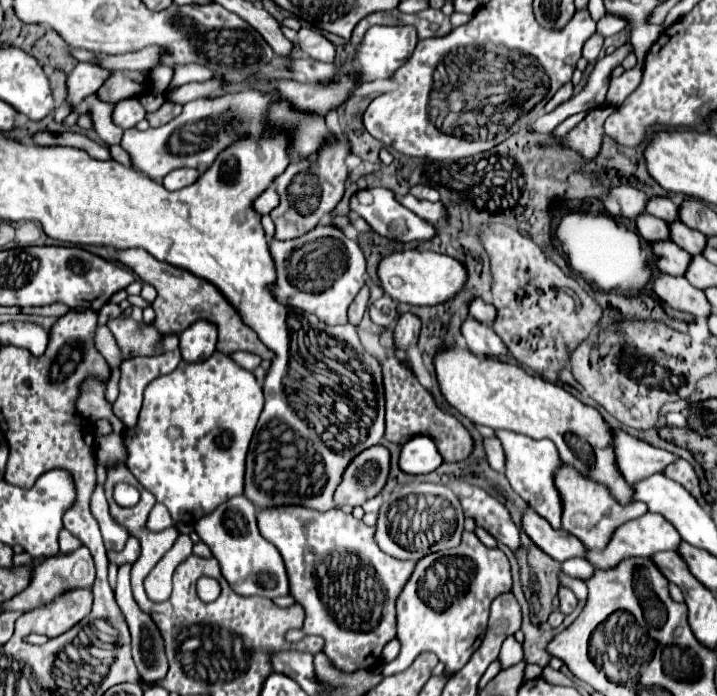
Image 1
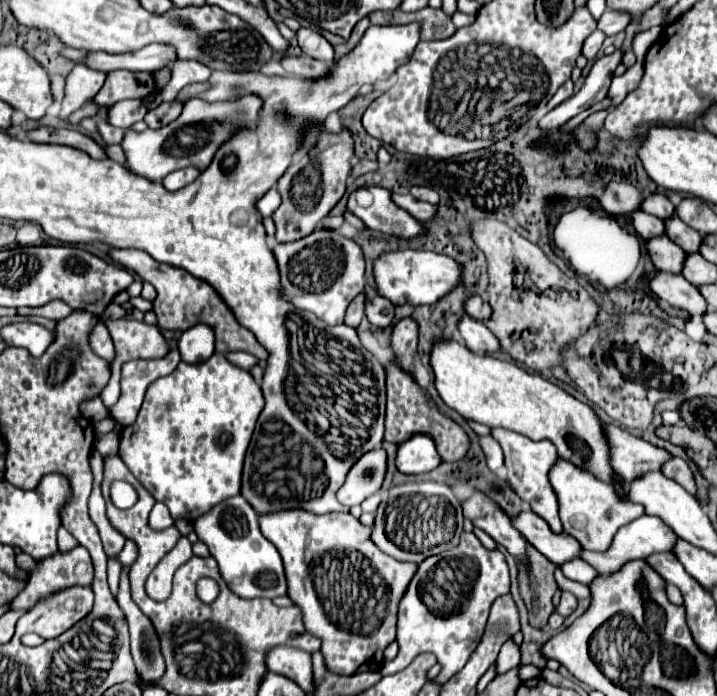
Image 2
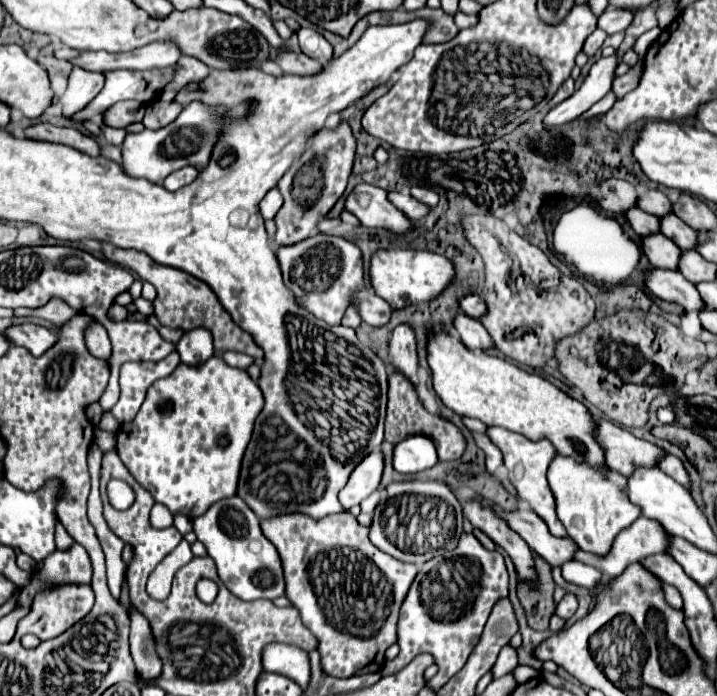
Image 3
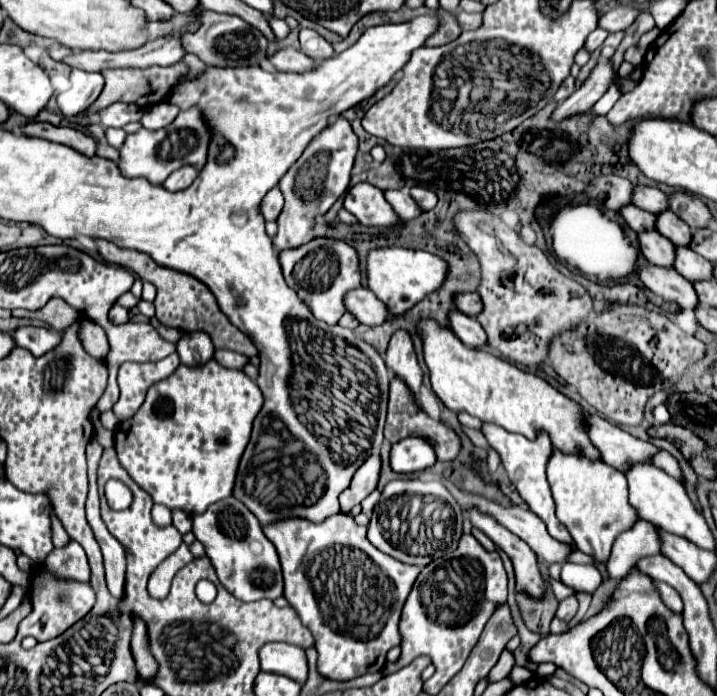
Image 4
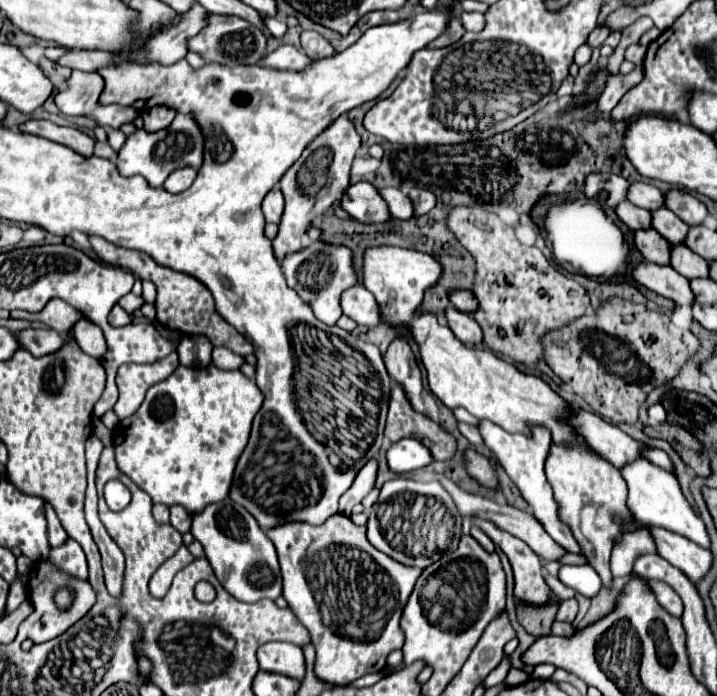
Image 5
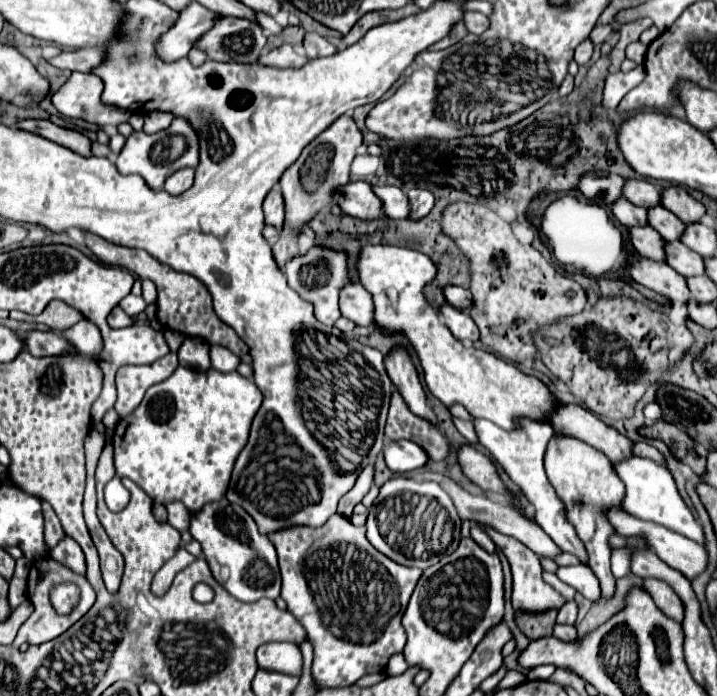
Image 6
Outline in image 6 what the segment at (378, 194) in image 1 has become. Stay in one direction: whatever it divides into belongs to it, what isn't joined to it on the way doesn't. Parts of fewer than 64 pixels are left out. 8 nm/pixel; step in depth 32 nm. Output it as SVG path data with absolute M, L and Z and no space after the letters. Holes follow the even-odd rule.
M348 182L344 188L340 188L338 206L344 214L360 220L386 218L386 214L382 214L382 202L374 196L368 182Z

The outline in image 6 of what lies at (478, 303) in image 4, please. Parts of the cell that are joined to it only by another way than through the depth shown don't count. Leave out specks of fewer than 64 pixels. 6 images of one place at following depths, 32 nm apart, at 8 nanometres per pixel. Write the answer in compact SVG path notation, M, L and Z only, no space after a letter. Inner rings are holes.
M448 286L448 288L444 288L444 294L446 294L448 304L452 304L458 310L468 310L470 304L474 304L472 302L472 296L470 296L470 290L466 290L466 288Z

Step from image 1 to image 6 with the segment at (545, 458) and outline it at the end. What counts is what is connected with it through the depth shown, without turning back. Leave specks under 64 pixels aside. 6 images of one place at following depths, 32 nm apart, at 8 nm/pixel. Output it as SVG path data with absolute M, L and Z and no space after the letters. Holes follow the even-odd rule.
M474 420L474 428L476 434L480 438L480 444L484 448L488 448L488 452L492 454L492 458L506 470L506 474L512 478L512 482L522 490L522 494L528 498L528 502L534 506L534 520L542 526L542 530L564 550L570 552L574 556L578 556L582 560L582 564L588 562L586 558L586 550L582 546L582 542L578 540L572 524L566 520L564 516L564 506L558 500L554 488L550 486L546 472L544 472L544 454L546 454L546 444L550 442L550 438L554 436L554 430L548 424L540 424L540 422L532 422L532 420L522 420L520 428L506 432L502 428L498 428L496 424L492 424L490 420Z

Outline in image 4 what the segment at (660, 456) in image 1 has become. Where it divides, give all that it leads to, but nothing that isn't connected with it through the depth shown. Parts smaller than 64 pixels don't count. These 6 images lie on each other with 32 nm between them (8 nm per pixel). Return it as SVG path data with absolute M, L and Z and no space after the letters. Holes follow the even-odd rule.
M588 416L588 426L590 440L602 452L602 460L618 468L622 474L626 474L630 464L648 464L652 462L652 456L660 452L654 444L634 438L600 416Z

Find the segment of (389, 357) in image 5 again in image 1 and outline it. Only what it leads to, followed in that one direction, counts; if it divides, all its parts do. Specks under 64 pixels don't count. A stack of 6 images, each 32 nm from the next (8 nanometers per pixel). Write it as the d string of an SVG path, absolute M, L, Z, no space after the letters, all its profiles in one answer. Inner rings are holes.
M412 312L400 314L400 316L398 316L396 330L394 330L396 346L398 346L400 350L406 352L406 346L408 346L408 344L416 344L416 340L418 340L418 332L420 332L420 326L422 326L422 322L420 322L418 316L414 316Z

